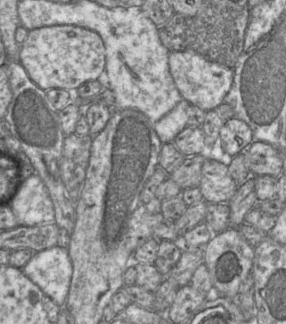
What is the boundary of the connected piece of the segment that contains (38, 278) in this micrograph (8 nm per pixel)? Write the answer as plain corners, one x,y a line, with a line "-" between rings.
56,245
35,252
21,270
56,304
65,303
73,274
68,249

